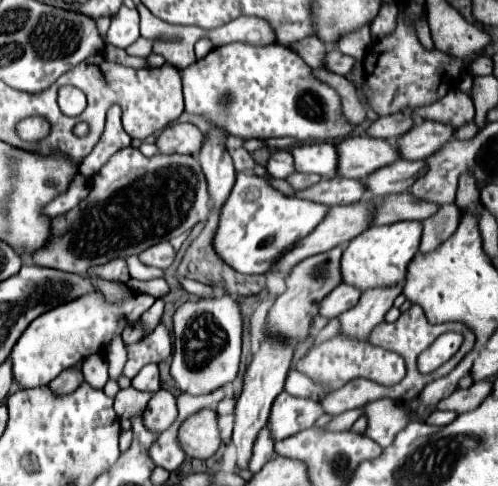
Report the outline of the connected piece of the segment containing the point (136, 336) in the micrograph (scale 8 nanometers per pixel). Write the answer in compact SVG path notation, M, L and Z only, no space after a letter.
M135 321L135 323L129 323L125 329L123 329L123 341L129 345L129 343L137 343L143 339L143 327L141 327L141 321Z

